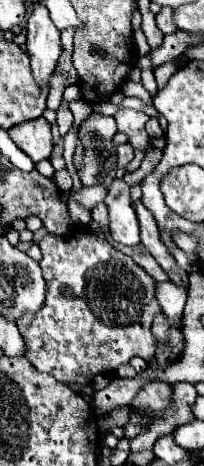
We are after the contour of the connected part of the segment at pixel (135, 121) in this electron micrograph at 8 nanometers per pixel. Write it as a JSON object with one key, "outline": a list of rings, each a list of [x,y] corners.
{"outline":[[[125,108],[125,110],[117,112],[115,120],[117,120],[117,130],[127,136],[127,142],[133,146],[133,150],[147,152],[153,148],[151,138],[145,132],[145,122],[149,120],[149,116],[145,112]]]}

